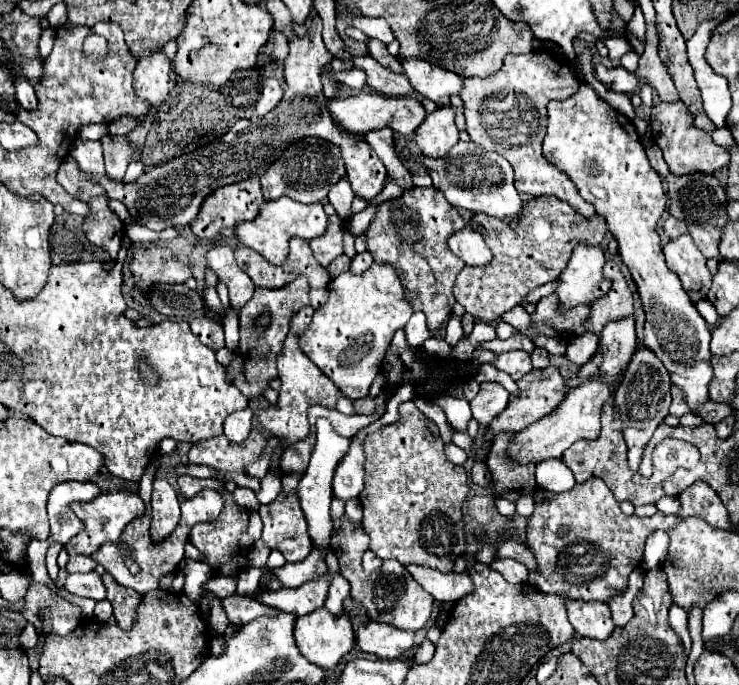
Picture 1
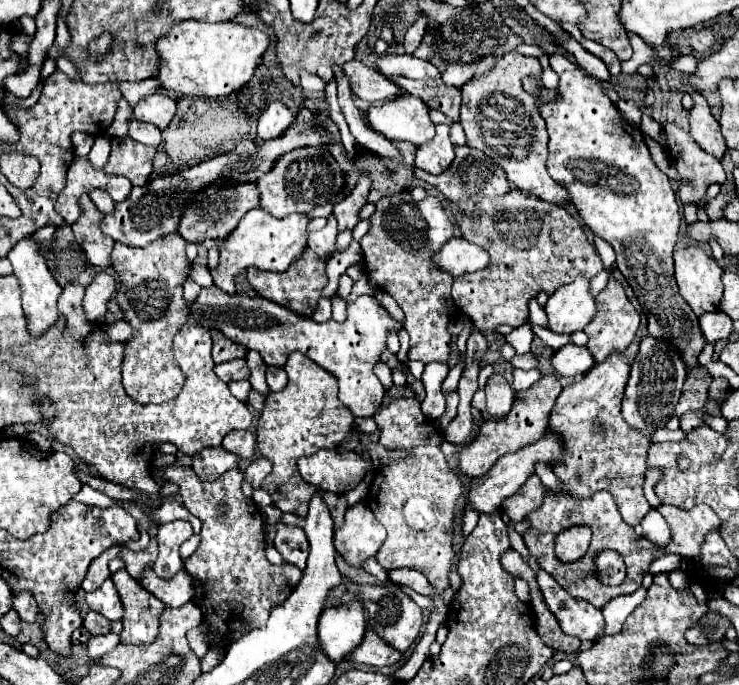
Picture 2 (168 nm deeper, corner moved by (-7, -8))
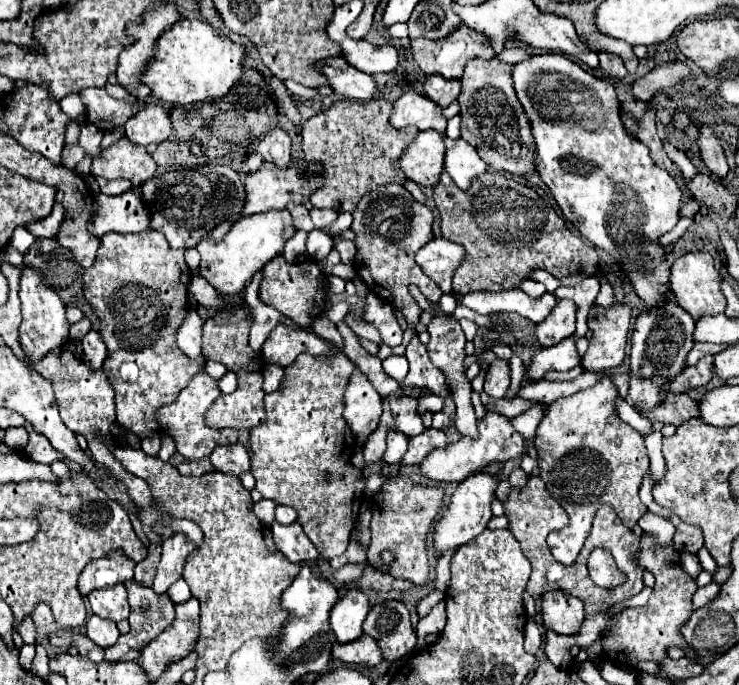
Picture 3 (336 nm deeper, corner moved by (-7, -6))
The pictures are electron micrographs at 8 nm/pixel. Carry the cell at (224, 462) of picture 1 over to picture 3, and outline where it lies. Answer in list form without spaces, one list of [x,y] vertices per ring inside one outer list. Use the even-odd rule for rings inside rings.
[[[203,458],[203,460],[193,460],[193,462],[183,462],[183,464],[177,466],[177,470],[181,474],[185,474],[185,476],[187,474],[189,476],[203,476],[207,472],[213,472],[215,468],[213,468],[213,464],[211,464],[209,458]]]

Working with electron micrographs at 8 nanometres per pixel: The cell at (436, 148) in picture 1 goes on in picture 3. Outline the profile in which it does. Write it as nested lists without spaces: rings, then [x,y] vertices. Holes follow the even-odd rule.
[[[423,130],[403,152],[399,164],[405,176],[419,186],[435,186],[443,172],[445,142],[437,130]]]

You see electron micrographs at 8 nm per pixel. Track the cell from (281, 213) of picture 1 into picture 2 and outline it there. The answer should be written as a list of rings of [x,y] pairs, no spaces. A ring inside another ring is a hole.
[[[261,208],[245,214],[241,218],[241,224],[221,244],[219,266],[209,270],[215,286],[225,290],[227,294],[235,292],[233,280],[241,272],[245,272],[249,266],[261,268],[261,270],[271,270],[271,272],[287,270],[289,264],[293,260],[297,260],[307,246],[307,224],[309,224],[309,218],[305,218],[303,214],[289,214],[285,218],[273,218],[271,214],[267,214]]]

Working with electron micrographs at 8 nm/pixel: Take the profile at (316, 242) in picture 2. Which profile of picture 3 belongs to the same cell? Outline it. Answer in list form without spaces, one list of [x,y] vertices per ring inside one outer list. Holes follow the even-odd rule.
[[[313,208],[311,210],[311,220],[313,220],[317,230],[323,230],[331,222],[335,222],[335,218],[337,218],[335,210],[327,210],[327,208]]]

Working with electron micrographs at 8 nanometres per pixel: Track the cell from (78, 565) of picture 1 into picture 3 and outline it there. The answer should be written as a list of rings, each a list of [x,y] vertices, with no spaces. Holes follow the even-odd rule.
[[[113,550],[105,558],[93,560],[85,566],[79,576],[79,590],[83,596],[87,596],[91,590],[115,586],[133,578],[133,570],[135,562],[123,550]]]

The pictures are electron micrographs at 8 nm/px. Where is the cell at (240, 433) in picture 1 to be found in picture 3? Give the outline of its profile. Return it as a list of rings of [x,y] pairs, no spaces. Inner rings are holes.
[[[241,442],[235,444],[225,444],[225,446],[217,446],[209,460],[213,462],[215,470],[227,472],[227,474],[243,474],[249,470],[249,452]]]

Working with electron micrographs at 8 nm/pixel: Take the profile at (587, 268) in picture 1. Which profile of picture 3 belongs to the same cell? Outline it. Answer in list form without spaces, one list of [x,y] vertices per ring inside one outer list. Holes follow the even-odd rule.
[[[569,298],[557,300],[555,308],[551,314],[537,324],[537,340],[541,346],[555,346],[561,340],[569,338],[575,334],[575,314],[577,314],[577,304]]]

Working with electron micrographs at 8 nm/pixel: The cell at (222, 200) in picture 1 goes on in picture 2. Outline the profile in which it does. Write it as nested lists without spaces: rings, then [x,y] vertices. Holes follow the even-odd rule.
[[[235,184],[233,188],[225,188],[221,196],[215,196],[215,202],[201,202],[201,204],[185,204],[181,226],[177,228],[177,234],[185,242],[203,242],[203,240],[223,240],[231,234],[231,230],[239,224],[239,220],[251,210],[259,208],[259,190],[255,184]]]

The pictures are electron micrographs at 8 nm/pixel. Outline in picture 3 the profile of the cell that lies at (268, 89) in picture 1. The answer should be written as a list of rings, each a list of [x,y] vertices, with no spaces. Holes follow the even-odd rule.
[[[275,126],[261,138],[257,152],[263,156],[263,160],[285,168],[285,164],[291,160],[291,138],[281,126]]]

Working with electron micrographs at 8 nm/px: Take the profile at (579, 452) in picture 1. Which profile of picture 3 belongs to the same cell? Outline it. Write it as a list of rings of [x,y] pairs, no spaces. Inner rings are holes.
[[[603,376],[595,386],[549,404],[549,412],[537,428],[539,476],[569,514],[569,526],[547,536],[551,554],[561,564],[571,564],[579,556],[591,530],[593,514],[601,504],[615,506],[627,528],[633,528],[647,512],[647,506],[639,500],[639,486],[649,470],[647,448],[643,436],[619,418],[615,408],[617,398],[617,386],[609,376]]]

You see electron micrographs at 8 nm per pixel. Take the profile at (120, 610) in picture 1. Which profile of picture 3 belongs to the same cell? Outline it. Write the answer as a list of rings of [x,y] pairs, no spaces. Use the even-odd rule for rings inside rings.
[[[127,580],[125,582],[125,588],[129,592],[129,606],[131,606],[131,616],[129,616],[129,624],[131,624],[131,630],[129,634],[123,634],[119,636],[119,640],[105,650],[105,660],[107,662],[117,662],[121,660],[129,650],[139,650],[141,646],[149,644],[153,638],[157,638],[157,634],[161,634],[175,618],[175,606],[173,602],[169,600],[167,594],[157,594],[153,592],[153,588],[147,588],[135,580]]]

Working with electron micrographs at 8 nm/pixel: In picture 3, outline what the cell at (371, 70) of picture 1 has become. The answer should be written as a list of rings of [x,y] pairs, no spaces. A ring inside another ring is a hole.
[[[335,56],[335,58],[327,58],[325,62],[319,62],[319,70],[329,78],[333,90],[343,98],[365,102],[371,100],[377,92],[375,78],[353,68],[349,62],[345,62],[343,56]]]

